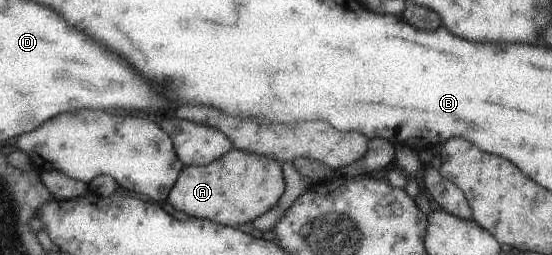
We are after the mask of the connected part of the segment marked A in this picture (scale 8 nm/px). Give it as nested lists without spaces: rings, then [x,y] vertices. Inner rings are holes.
[[[232,147],[208,165],[183,167],[165,201],[192,217],[238,227],[274,207],[284,187],[278,161]]]

